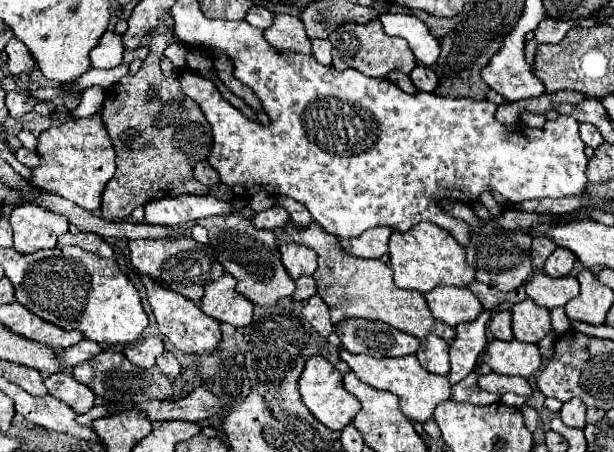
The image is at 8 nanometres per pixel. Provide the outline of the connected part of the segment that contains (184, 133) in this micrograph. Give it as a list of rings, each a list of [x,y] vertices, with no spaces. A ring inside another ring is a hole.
[[[173,31],[155,35],[149,43],[149,57],[143,61],[139,73],[133,77],[125,75],[105,91],[103,123],[117,153],[117,171],[105,187],[99,207],[101,217],[107,221],[125,219],[135,207],[161,197],[209,193],[209,187],[195,179],[193,169],[213,149],[211,125],[201,109],[183,93],[179,79],[165,77],[159,69],[159,57],[173,41],[177,41]]]

